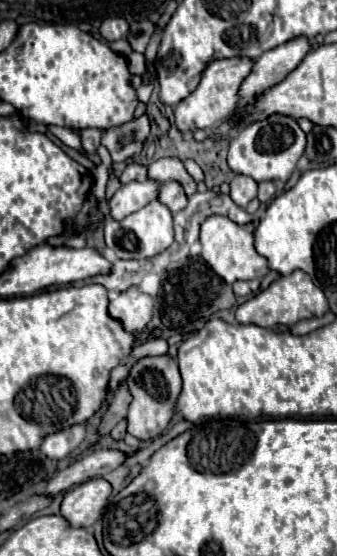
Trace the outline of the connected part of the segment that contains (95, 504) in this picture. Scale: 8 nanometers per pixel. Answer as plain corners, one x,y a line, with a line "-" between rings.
90,479
70,489
60,505
60,515
72,527
92,527
100,517
110,497
110,483
106,479

